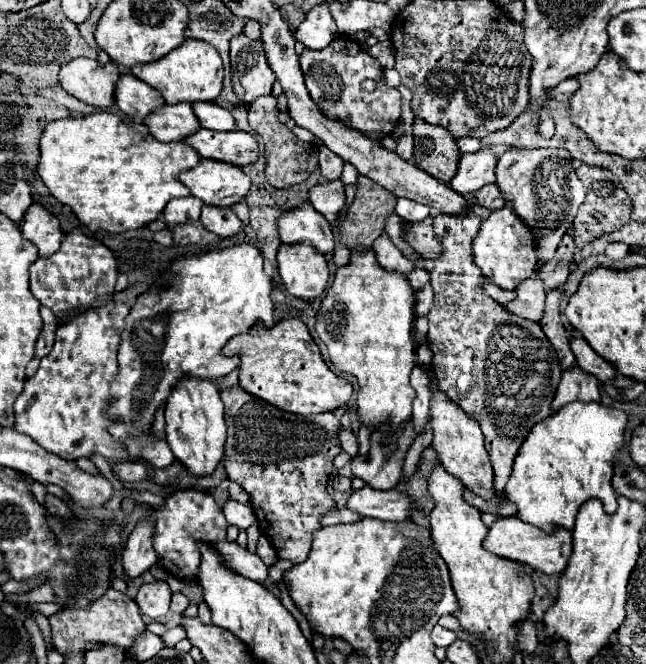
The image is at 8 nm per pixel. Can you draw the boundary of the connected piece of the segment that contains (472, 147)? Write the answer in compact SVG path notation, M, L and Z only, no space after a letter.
M463 136L459 138L459 150L465 154L465 152L477 152L481 148L481 142L477 138L471 138L471 136Z

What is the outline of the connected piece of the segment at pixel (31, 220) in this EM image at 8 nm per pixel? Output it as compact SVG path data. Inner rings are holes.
M33 202L21 222L23 238L31 240L39 248L39 256L49 256L59 250L63 232L57 216L47 212L41 204Z

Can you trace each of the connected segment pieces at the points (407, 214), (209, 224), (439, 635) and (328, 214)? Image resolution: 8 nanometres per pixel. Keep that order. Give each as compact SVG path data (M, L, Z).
M399 198L395 212L405 220L405 222L421 222L431 214L431 208L427 204L419 204L409 198Z
M203 206L201 222L207 230L215 232L221 238L229 238L243 228L243 222L233 214L231 208L219 208L219 206Z
M435 626L433 632L431 632L431 638L433 638L435 646L443 646L443 648L447 648L449 644L453 644L457 640L455 632L451 632L451 630L443 628L443 626Z
M321 180L309 190L309 202L317 212L321 212L331 224L345 204L345 190L341 180Z

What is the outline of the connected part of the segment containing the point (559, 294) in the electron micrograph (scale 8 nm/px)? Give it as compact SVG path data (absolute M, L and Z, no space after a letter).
M559 288L547 292L545 312L543 312L543 318L539 324L545 332L545 336L551 340L553 348L557 350L559 360L561 360L561 368L565 370L565 368L575 366L575 354L571 352L571 346L569 346L569 334L567 334L563 322L559 320L561 298L563 298L563 290L559 290Z

